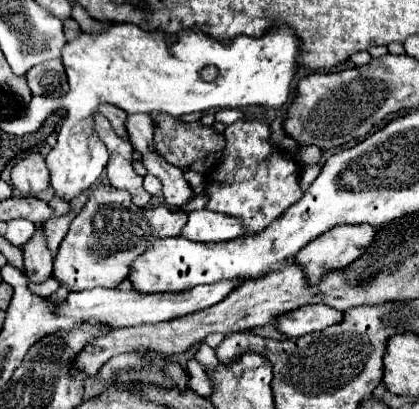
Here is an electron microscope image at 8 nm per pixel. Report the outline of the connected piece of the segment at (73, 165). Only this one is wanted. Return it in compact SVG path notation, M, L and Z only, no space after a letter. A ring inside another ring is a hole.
M115 24L99 34L81 34L79 38L75 38L73 42L67 42L65 48L63 48L63 66L65 66L65 72L67 72L67 78L69 78L69 92L61 98L61 100L55 100L57 104L63 104L63 108L67 110L67 118L63 120L61 124L61 130L59 130L59 136L57 136L57 144L51 148L51 152L47 154L47 168L51 172L51 186L55 190L57 196L63 196L67 200L75 198L79 192L91 188L95 184L95 180L99 178L99 174L103 172L105 164L107 164L107 148L101 144L97 132L93 130L93 114L97 114L97 108L101 104L112 104L124 110L127 114L145 113L151 114L151 112L165 112L173 118L181 116L181 114L191 114L191 112L211 112L211 110L219 110L219 108L247 108L247 106L267 106L267 108L281 108L287 100L289 100L289 94L291 94L291 84L299 72L299 54L301 54L301 46L303 46L303 40L299 40L297 32L287 26L287 24L275 24L273 28L269 28L261 38L249 38L249 36L237 36L233 42L225 44L225 42L219 42L217 38L211 38L207 36L205 32L201 32L199 28L187 28L183 32L179 32L175 38L163 34L163 32L147 32L147 30L141 30L139 26L133 26L133 24ZM205 66L215 66L219 70L219 76L217 80L213 82L207 82L199 76L201 70Z

